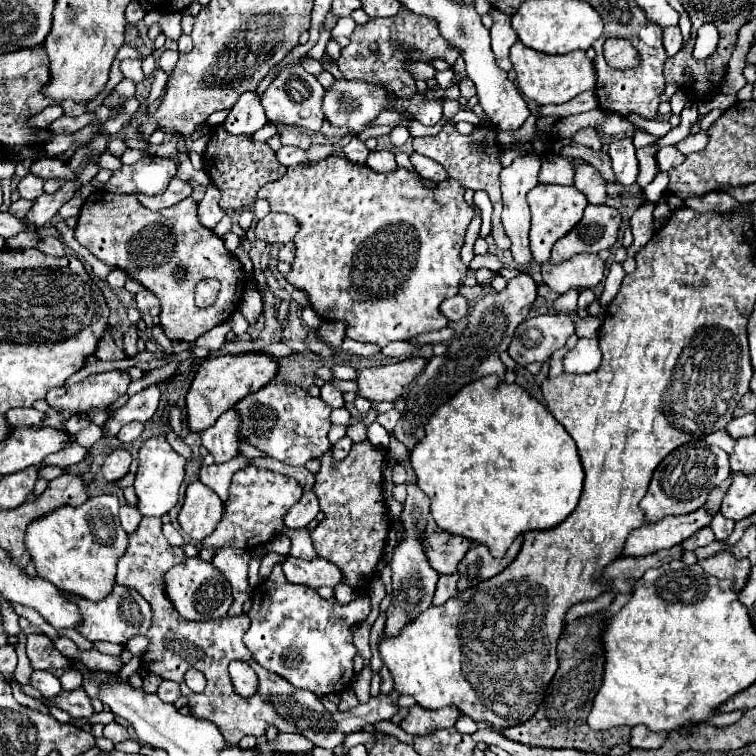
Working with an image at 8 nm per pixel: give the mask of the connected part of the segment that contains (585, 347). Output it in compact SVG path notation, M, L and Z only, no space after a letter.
M579 339L577 345L563 357L563 371L565 373L591 373L601 363L601 349L597 339Z

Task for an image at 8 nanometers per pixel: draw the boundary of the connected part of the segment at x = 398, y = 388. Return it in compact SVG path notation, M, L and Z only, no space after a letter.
M411 357L395 365L361 369L357 371L359 395L369 401L395 401L405 393L409 383L423 371L423 367L425 359Z

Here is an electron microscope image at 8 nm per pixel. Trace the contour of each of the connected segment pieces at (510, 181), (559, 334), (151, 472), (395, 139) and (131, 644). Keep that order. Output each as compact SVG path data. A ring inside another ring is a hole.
M519 155L517 159L513 159L513 163L509 167L505 167L501 171L501 193L503 193L503 229L511 239L511 251L513 251L513 259L521 265L521 267L529 267L531 261L531 249L529 249L529 221L531 221L531 213L529 213L529 205L525 195L539 183L537 175L541 169L541 159L535 155Z
M549 313L529 317L517 327L507 351L519 365L529 365L533 361L543 363L567 343L573 331L573 323L565 315Z
M163 435L151 437L139 449L139 469L135 475L135 493L137 493L137 509L147 517L163 517L169 513L179 501L179 487L185 477L185 457L181 457Z
M397 126L390 132L390 140L396 146L400 147L410 138L409 130L403 126Z
M135 636L130 639L126 644L126 649L128 649L132 655L142 655L149 645L149 641L145 636Z

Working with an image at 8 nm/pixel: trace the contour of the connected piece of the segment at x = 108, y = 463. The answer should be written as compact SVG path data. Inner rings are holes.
M113 449L107 457L105 457L105 463L101 467L101 473L103 477L113 483L117 479L121 479L127 471L129 471L129 465L131 465L131 453L127 449Z

